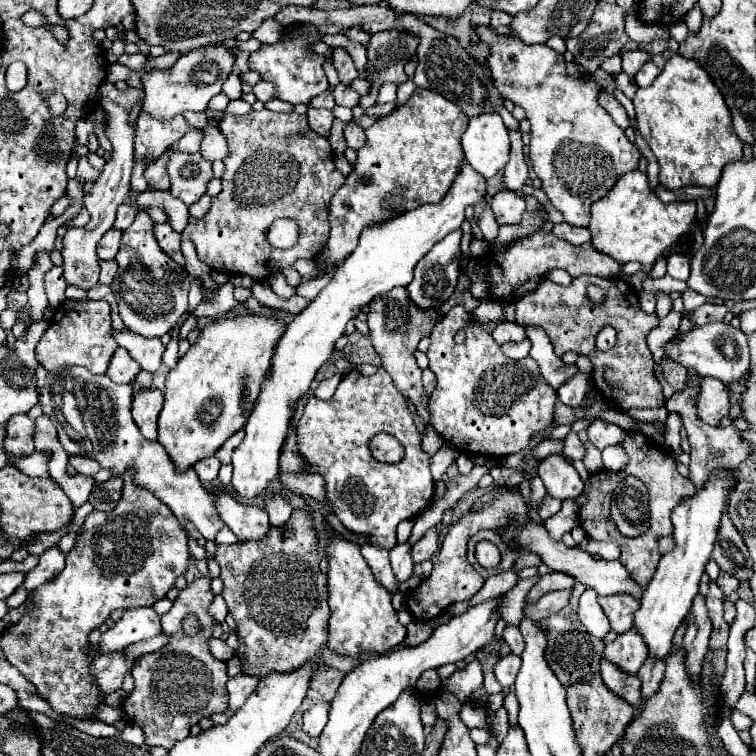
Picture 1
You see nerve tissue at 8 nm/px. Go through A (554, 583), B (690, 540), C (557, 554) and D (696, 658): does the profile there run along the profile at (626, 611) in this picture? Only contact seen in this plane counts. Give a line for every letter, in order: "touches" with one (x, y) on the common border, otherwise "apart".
A: apart
B: touches (634, 613)
C: touches (619, 593)
D: apart

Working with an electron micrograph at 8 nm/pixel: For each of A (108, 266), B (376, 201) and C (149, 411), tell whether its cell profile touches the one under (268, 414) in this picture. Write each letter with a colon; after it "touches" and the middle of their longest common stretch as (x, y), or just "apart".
A: apart
B: touches (399, 215)
C: apart

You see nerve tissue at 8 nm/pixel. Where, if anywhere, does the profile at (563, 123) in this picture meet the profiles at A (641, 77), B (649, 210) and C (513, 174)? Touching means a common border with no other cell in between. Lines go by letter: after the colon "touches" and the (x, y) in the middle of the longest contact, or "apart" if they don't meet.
A: apart
B: touches (606, 193)
C: touches (526, 157)

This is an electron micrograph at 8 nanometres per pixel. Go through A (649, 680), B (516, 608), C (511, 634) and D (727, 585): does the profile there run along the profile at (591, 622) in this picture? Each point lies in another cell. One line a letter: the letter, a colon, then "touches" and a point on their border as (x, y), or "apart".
A: apart
B: apart
C: apart
D: apart

